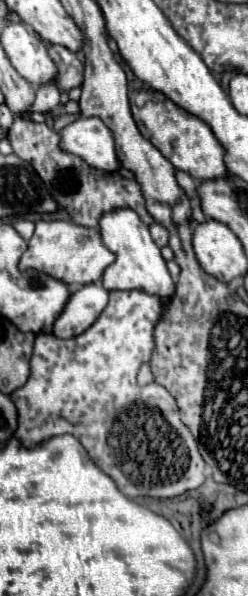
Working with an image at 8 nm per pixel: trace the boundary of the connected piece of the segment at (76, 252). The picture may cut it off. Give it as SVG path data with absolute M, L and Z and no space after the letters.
M40 220L36 222L34 236L28 242L28 250L22 254L18 268L20 270L34 268L56 280L62 280L68 286L74 286L74 284L84 286L84 284L96 282L106 270L106 266L114 262L114 258L116 256L102 244L98 228L86 228L64 220L50 220L50 222Z

